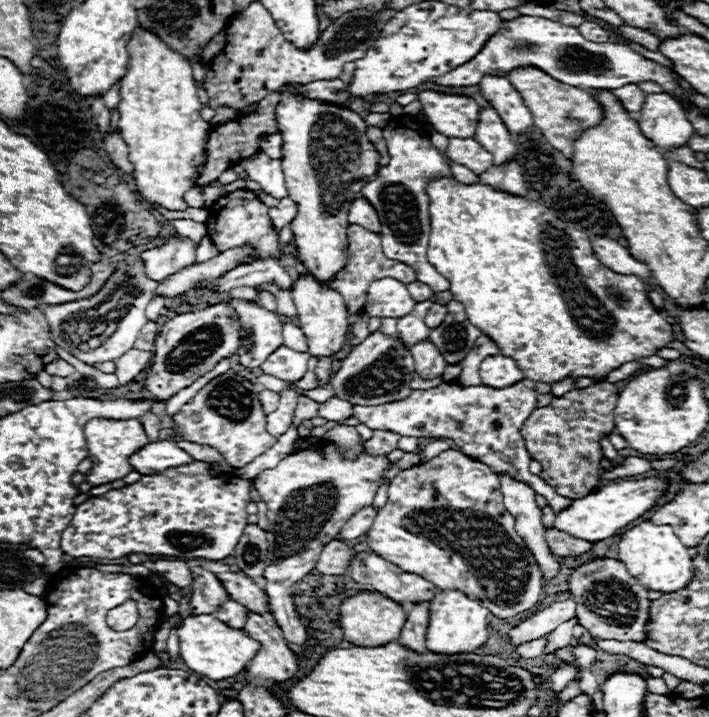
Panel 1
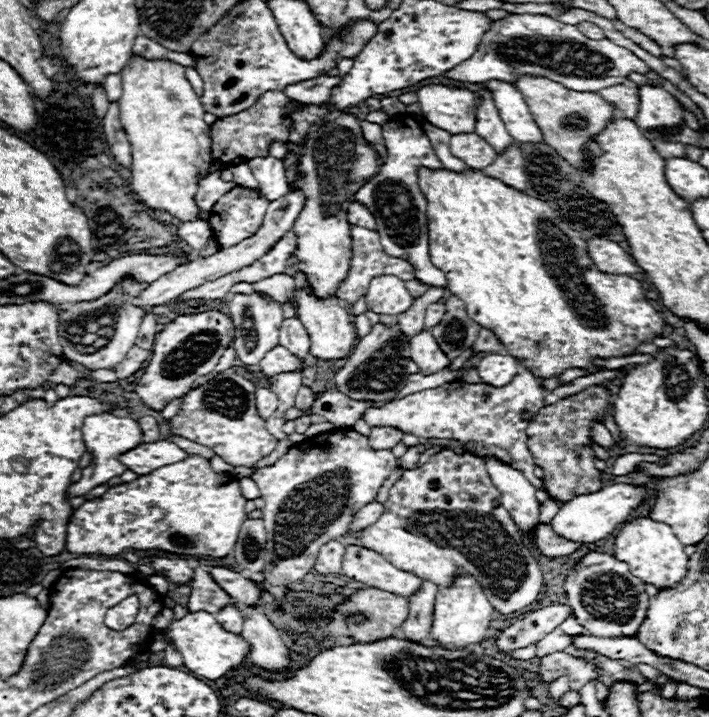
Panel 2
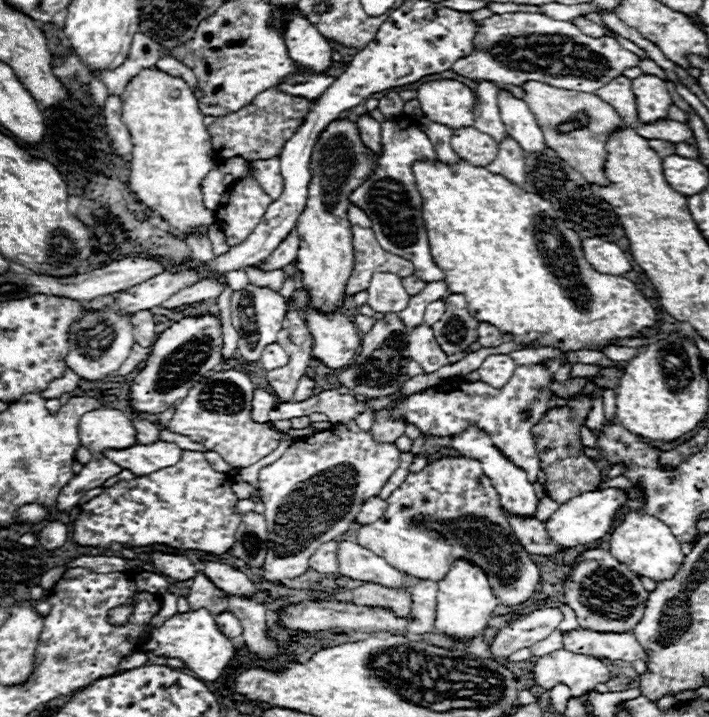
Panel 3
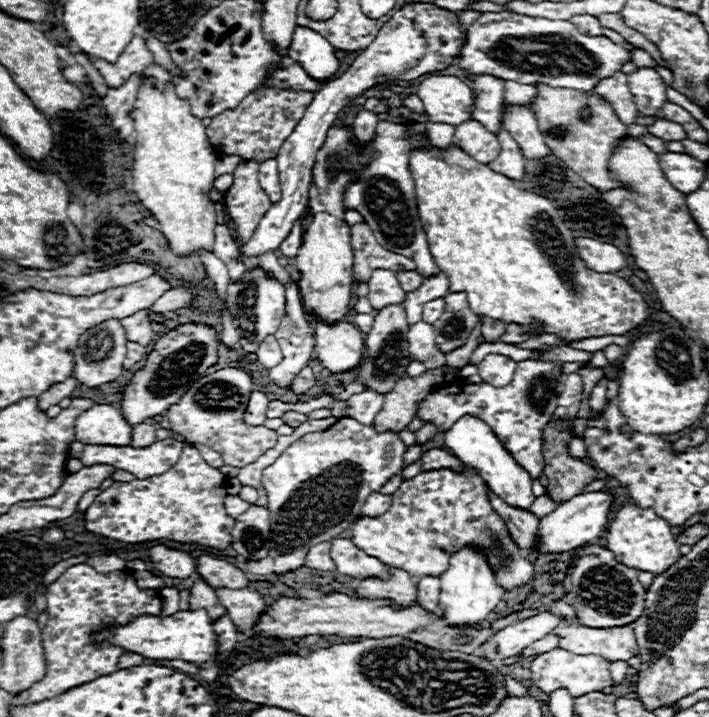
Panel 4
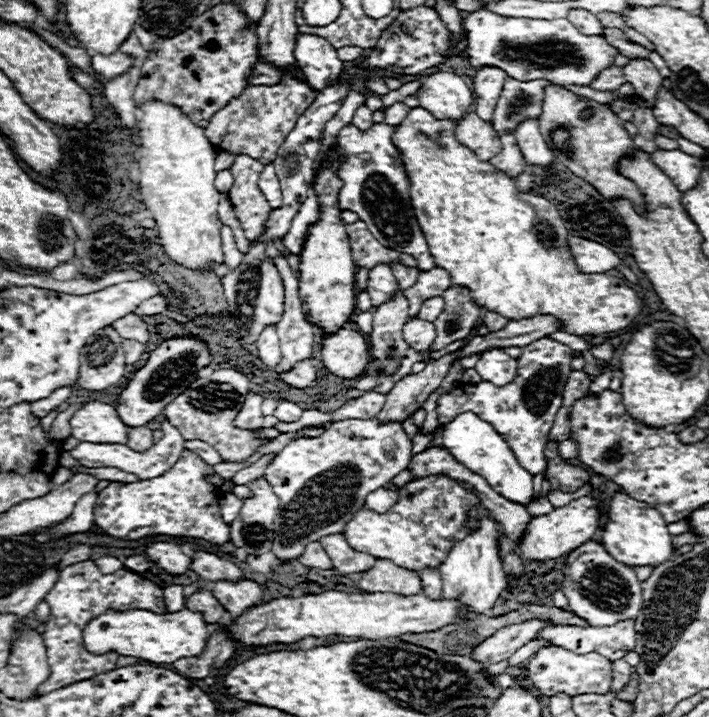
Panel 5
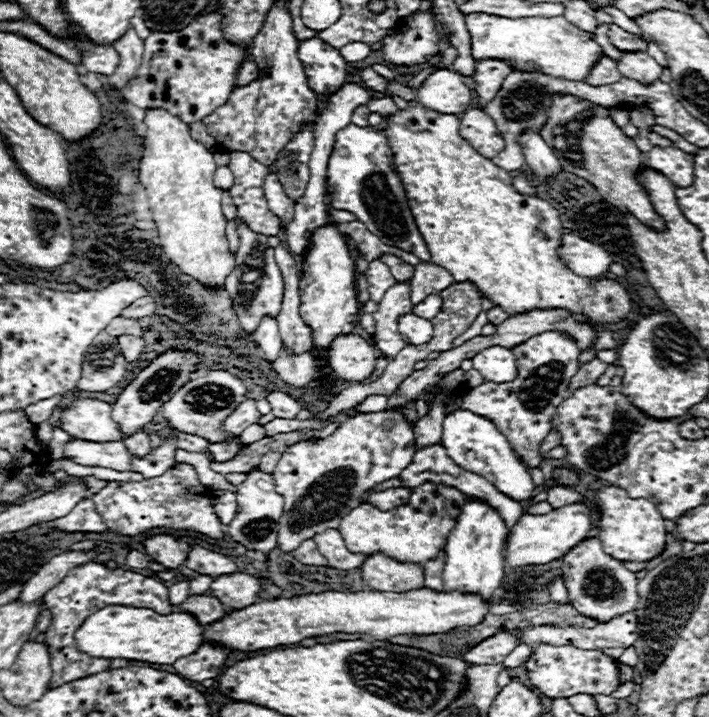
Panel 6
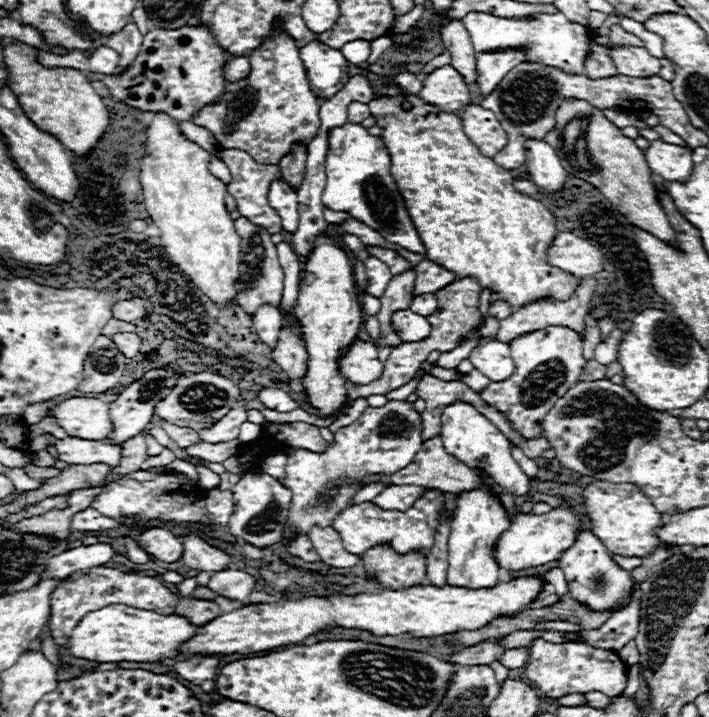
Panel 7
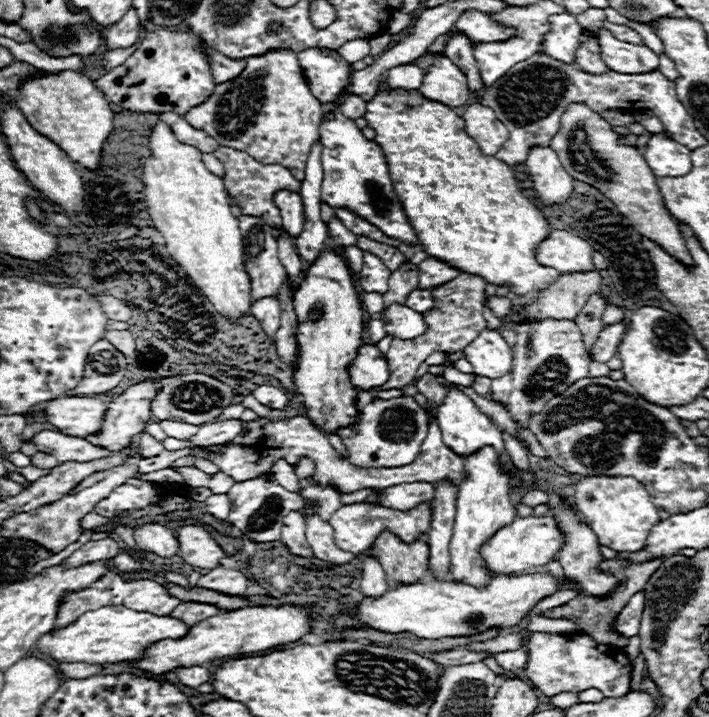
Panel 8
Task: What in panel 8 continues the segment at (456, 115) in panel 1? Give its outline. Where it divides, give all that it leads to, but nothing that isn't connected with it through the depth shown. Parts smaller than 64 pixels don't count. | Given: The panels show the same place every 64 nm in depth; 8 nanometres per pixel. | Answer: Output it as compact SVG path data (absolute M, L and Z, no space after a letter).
M436 56L434 64L426 70L424 82L418 90L424 98L442 102L448 108L466 106L470 90L466 84L466 76L454 66L446 56Z

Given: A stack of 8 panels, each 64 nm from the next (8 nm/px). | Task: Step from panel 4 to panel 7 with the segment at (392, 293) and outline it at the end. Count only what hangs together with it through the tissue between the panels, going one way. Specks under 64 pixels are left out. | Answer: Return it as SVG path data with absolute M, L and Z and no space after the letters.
M372 256L366 260L366 276L368 276L366 292L374 298L380 298L392 280L388 266L384 262L380 262L378 258L372 258Z

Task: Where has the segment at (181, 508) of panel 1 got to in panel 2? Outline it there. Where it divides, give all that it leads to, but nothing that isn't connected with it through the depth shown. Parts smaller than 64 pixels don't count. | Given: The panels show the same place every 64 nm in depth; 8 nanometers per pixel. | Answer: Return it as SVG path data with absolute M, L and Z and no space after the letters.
M188 456L182 462L154 470L152 474L140 476L134 482L126 482L110 488L104 496L86 500L74 514L66 530L66 552L72 554L94 554L94 556L118 556L124 550L164 550L180 556L210 556L224 558L232 552L242 522L246 520L244 512L244 494L238 480L227 474L228 480L220 482L206 458Z

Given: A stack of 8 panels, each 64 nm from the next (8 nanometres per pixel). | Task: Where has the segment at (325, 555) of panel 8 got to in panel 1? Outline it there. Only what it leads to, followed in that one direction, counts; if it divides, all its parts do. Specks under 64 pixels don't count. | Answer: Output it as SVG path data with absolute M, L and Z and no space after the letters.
M354 554L348 568L348 576L360 584L370 584L372 590L378 590L400 604L414 604L426 600L430 602L434 600L436 592L440 592L426 578L404 572L376 554Z

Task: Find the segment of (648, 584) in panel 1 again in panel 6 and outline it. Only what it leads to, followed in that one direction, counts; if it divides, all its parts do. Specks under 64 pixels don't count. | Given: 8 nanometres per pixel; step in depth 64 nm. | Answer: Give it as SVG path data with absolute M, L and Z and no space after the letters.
M606 486L598 490L594 504L598 508L598 538L606 554L622 562L648 562L664 552L668 532L664 528L664 518L652 502L630 498L620 486Z

